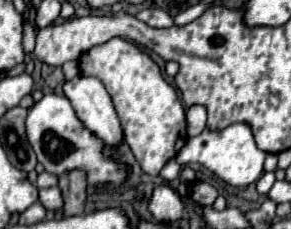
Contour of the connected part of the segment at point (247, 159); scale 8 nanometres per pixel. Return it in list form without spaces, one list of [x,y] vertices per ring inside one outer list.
[[[231,124],[223,130],[209,130],[205,128],[199,136],[189,138],[185,142],[185,146],[179,150],[177,154],[177,162],[181,166],[187,166],[191,162],[199,162],[205,168],[209,168],[211,172],[215,172],[223,182],[231,184],[231,186],[249,186],[253,182],[257,182],[263,174],[263,162],[265,162],[265,152],[257,148],[253,134],[251,134],[251,126],[249,124]]]

